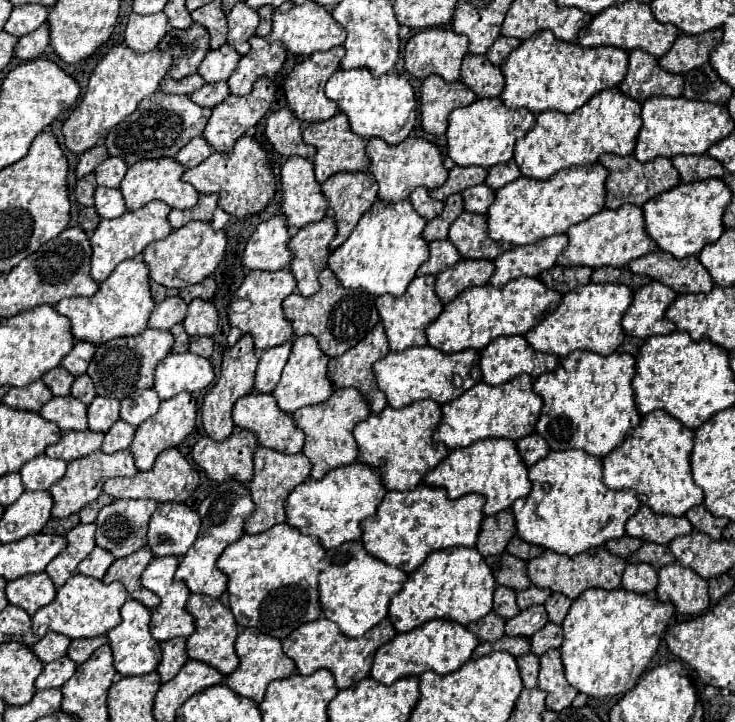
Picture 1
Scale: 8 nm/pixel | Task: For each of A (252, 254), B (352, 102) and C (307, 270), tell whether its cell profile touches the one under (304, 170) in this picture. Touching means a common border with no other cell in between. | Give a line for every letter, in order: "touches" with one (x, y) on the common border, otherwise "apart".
A: touches (285, 222)
B: apart
C: touches (310, 223)

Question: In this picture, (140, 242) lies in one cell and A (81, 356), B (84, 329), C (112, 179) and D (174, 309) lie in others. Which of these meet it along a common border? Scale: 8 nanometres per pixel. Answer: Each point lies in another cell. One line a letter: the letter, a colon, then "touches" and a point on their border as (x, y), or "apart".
A: apart
B: touches (117, 265)
C: apart
D: apart

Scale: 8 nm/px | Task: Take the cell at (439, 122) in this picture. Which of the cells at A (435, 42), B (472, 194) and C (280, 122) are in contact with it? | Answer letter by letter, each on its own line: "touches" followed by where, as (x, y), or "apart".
A: touches (441, 78)
B: apart
C: apart

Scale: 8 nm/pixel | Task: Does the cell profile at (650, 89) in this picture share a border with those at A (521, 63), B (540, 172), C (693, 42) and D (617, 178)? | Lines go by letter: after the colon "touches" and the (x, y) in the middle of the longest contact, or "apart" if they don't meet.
A: touches (626, 70)
B: touches (628, 95)
C: touches (666, 69)
D: apart

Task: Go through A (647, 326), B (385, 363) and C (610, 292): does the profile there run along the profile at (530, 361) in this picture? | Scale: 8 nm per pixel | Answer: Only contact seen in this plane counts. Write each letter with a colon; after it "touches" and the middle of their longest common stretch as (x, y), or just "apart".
A: apart
B: touches (480, 366)
C: touches (538, 350)

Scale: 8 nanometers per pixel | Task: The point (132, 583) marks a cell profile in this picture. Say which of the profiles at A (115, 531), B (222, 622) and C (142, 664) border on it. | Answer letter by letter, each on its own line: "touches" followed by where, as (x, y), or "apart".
A: touches (132, 552)
B: apart
C: touches (140, 603)

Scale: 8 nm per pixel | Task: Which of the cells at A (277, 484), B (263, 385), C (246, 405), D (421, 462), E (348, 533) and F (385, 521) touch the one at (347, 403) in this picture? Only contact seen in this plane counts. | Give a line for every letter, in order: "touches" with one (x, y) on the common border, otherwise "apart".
A: touches (309, 462)
B: apart
C: touches (299, 430)
D: touches (354, 436)
E: touches (333, 469)
F: apart

